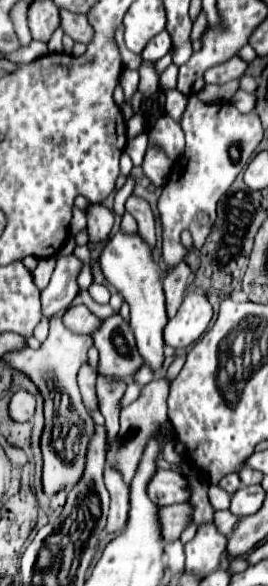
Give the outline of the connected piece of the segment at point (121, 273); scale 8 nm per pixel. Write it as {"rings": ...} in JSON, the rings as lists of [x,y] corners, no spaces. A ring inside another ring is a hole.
{"rings":[[[118,230],[104,250],[98,256],[98,264],[110,284],[116,286],[116,290],[124,296],[124,300],[130,306],[130,326],[134,330],[138,350],[142,352],[146,364],[158,372],[164,362],[164,340],[162,340],[162,330],[168,322],[166,308],[164,308],[164,290],[158,274],[158,264],[152,254],[152,246],[138,234],[126,234]]]}

